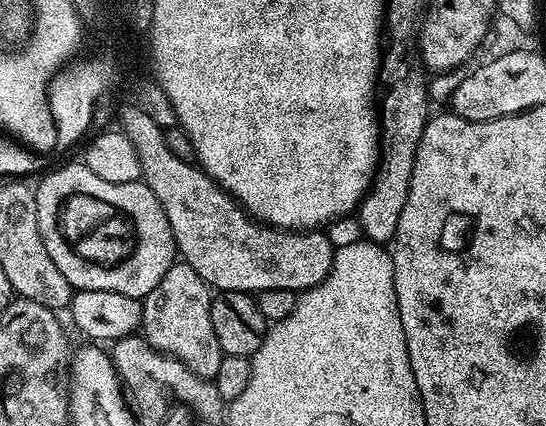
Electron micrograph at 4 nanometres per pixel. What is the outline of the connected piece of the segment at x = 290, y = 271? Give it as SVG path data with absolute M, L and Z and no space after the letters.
M135 105L121 109L120 123L119 126L130 145L134 145L134 153L138 153L140 179L148 186L150 193L158 197L158 205L162 205L162 213L166 213L166 221L170 221L179 258L188 263L190 269L194 269L194 273L198 273L198 277L202 277L202 281L207 283L209 288L217 292L259 293L266 289L290 289L299 293L316 287L330 273L334 243L323 235L323 230L282 231L278 227L270 227L267 223L252 218L195 162L174 157L174 153L170 153L170 145L166 145L165 128L159 127L157 122Z

